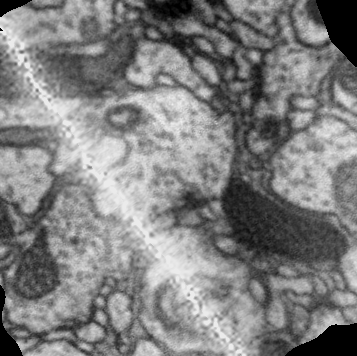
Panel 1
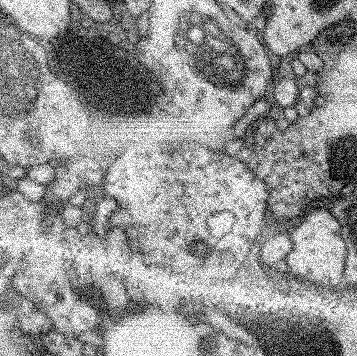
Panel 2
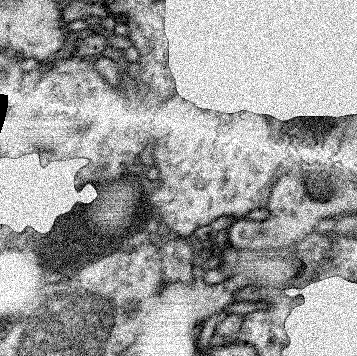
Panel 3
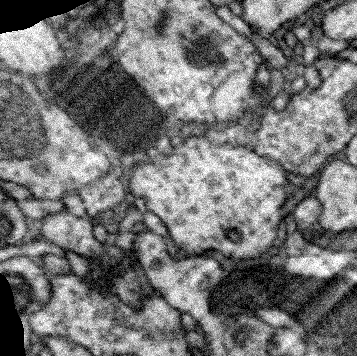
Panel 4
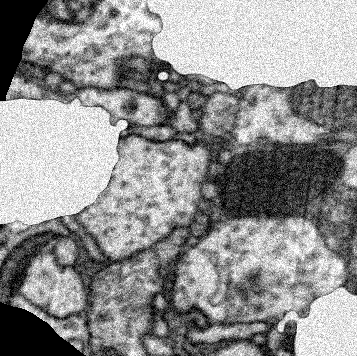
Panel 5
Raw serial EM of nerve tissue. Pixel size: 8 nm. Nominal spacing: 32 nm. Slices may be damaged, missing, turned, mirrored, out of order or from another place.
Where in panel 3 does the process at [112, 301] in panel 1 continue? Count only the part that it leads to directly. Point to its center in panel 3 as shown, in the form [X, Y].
[95, 45]

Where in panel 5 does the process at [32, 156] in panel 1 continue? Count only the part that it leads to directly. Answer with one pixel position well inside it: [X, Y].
[58, 290]

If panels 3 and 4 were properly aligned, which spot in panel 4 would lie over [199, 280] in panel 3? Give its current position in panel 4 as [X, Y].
[89, 223]

